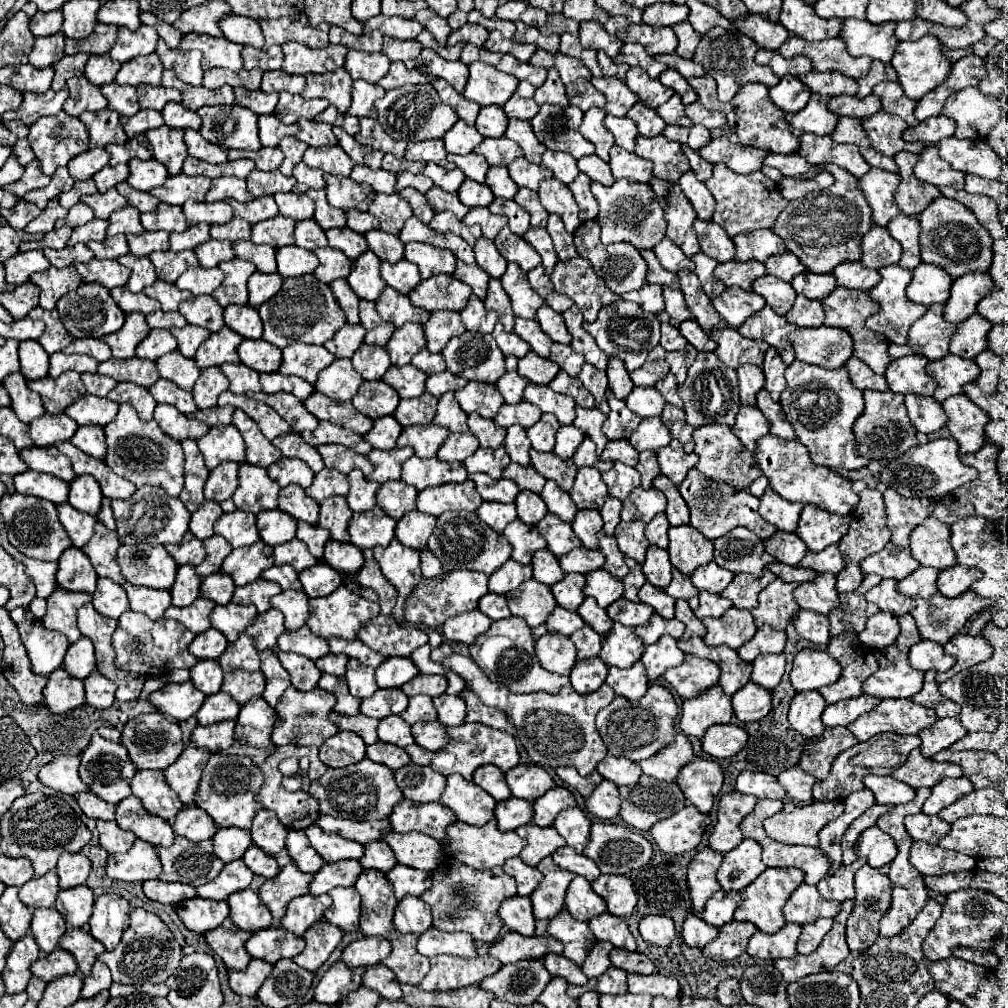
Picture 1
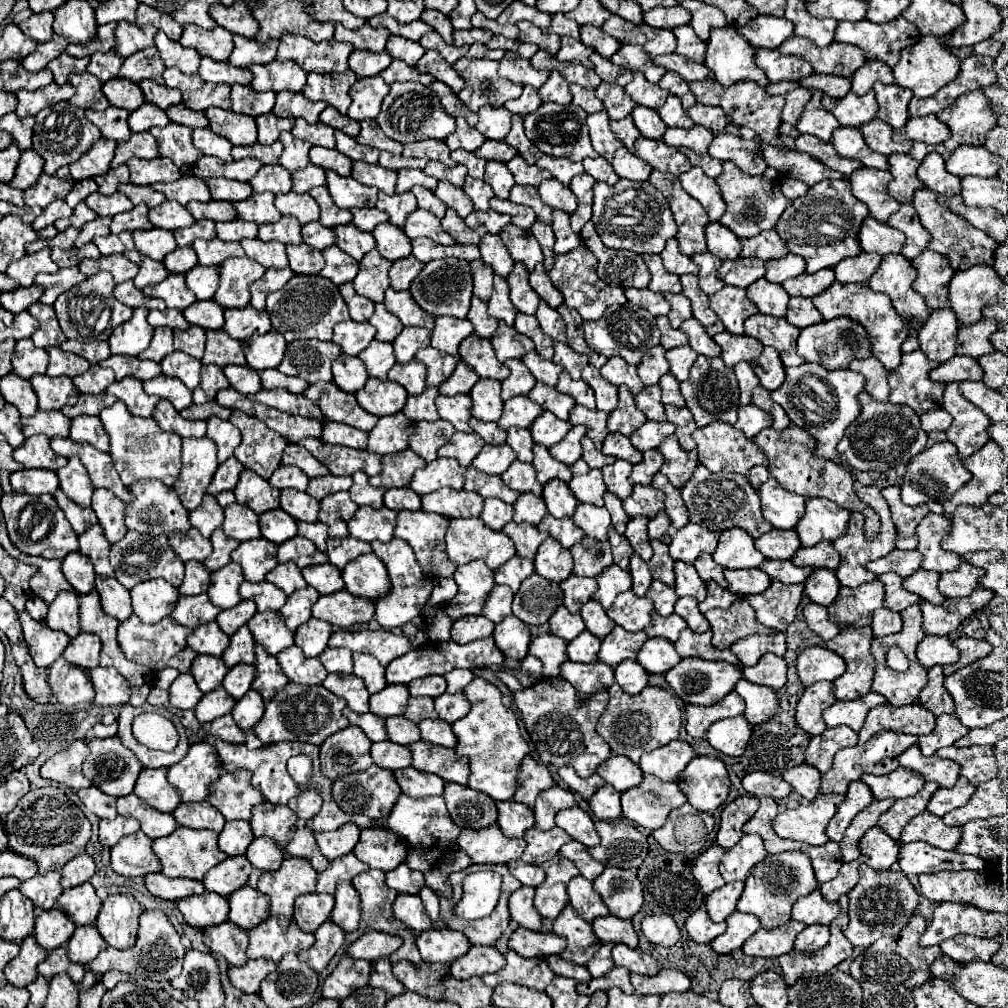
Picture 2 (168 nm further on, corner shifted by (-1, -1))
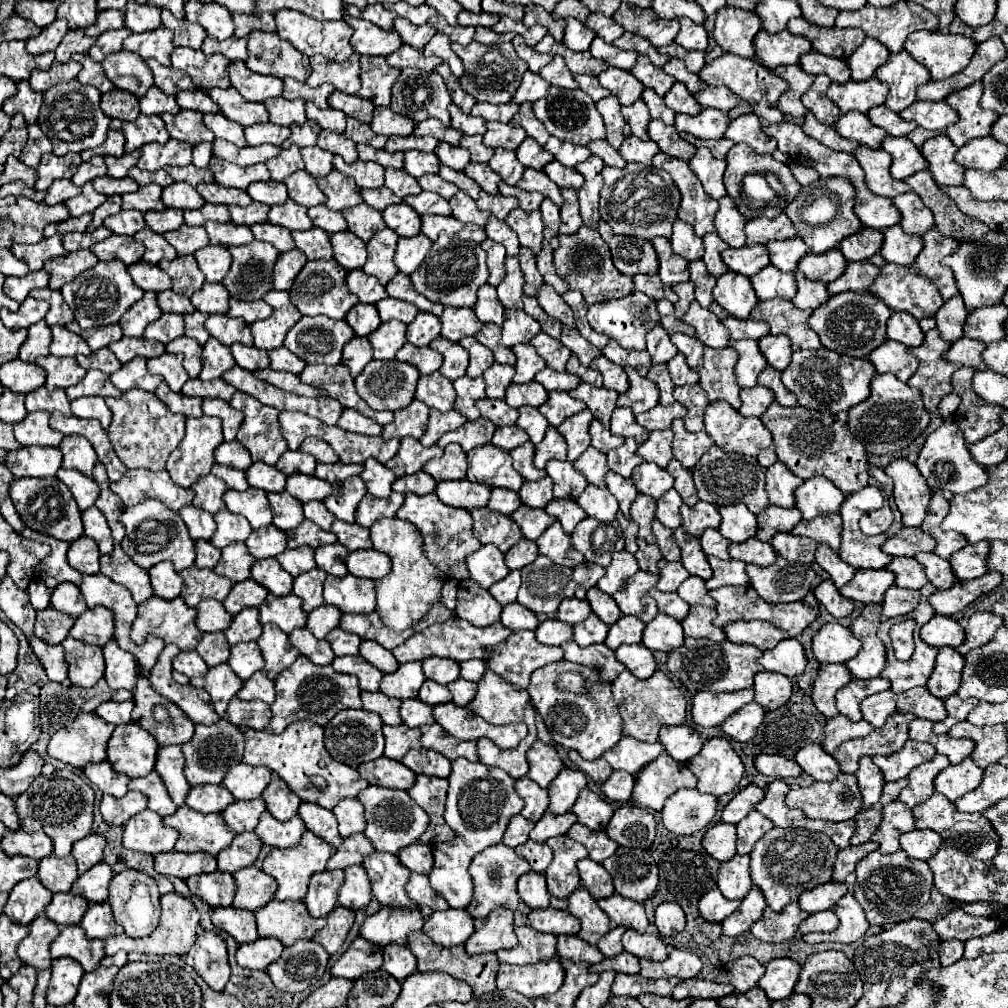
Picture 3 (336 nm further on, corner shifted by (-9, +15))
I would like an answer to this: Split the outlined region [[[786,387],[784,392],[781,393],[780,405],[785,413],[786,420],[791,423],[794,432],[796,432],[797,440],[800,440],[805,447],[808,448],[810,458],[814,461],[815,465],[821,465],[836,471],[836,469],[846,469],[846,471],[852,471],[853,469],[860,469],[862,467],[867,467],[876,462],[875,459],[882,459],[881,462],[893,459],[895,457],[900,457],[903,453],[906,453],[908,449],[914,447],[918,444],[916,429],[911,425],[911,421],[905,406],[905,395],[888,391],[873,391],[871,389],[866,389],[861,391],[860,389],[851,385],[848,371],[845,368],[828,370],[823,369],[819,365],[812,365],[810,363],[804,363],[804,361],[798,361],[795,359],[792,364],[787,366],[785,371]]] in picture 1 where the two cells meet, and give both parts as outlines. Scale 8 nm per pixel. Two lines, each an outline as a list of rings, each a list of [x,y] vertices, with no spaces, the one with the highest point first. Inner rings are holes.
[[[795,359],[785,371],[786,387],[781,393],[780,405],[786,420],[791,423],[797,440],[808,448],[810,458],[815,465],[836,469],[860,469],[872,465],[857,450],[853,426],[862,415],[865,400],[863,391],[851,385],[845,368],[828,370]]]
[[[866,389],[863,392],[865,406],[862,415],[856,419],[853,431],[857,442],[857,450],[862,456],[867,457],[868,460],[876,462],[875,459],[882,459],[881,462],[900,457],[906,453],[908,449],[918,444],[916,429],[911,425],[911,421],[905,406],[905,395],[888,391],[873,391]]]

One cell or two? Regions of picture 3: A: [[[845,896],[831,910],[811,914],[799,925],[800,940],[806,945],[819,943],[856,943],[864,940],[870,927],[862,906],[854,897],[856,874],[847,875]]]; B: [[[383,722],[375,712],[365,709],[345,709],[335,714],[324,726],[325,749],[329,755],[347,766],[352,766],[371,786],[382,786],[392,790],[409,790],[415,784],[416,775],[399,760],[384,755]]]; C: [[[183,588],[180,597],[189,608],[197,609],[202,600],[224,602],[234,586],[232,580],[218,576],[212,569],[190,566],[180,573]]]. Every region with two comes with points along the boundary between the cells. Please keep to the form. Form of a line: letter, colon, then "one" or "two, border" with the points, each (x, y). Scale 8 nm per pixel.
A: two, border (833, 909), (838, 920), (834, 929), (829, 932), (810, 932), (800, 935)
B: two, border (383, 755), (375, 759), (363, 761), (356, 769)
C: one

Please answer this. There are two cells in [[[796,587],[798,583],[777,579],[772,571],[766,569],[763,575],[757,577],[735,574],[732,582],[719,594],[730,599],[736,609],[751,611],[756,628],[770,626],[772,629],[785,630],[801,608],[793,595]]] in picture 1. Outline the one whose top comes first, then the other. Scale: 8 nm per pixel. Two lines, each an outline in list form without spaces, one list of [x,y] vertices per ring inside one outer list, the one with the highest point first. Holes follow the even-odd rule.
[[[764,570],[763,575],[753,577],[750,574],[735,574],[732,582],[722,590],[720,595],[730,599],[736,609],[751,611],[758,606],[758,594],[777,579],[776,575]]]
[[[775,579],[758,594],[758,606],[751,610],[756,628],[770,626],[785,630],[800,610],[794,591],[798,583]]]

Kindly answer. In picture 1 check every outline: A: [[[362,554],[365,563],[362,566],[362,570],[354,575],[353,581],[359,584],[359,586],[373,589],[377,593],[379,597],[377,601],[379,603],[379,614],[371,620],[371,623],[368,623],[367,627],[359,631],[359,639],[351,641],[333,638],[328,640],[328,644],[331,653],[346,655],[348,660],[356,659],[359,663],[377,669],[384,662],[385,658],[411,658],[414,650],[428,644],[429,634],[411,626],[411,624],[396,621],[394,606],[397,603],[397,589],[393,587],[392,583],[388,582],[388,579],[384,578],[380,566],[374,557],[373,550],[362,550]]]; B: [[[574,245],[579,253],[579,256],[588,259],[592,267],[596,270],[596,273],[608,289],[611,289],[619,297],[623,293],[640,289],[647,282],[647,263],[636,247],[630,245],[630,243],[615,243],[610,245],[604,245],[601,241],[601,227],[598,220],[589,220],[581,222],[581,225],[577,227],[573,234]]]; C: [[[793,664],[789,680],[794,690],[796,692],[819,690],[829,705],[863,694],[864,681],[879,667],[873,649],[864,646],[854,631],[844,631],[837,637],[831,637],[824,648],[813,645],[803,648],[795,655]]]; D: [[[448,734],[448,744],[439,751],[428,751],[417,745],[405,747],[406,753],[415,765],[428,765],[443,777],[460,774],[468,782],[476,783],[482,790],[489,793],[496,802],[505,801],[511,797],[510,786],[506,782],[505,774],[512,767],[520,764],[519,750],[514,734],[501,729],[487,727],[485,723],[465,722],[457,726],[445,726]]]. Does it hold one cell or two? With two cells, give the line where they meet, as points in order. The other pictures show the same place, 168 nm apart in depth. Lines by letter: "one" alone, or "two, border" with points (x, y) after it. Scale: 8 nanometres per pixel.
A: two, border (358, 639), (372, 648), (385, 657)
B: one
C: two, border (824, 648), (839, 664), (841, 671), (832, 684), (827, 684), (819, 690)
D: two, border (505, 773), (495, 764), (483, 764), (474, 772), (472, 776), (473, 781)

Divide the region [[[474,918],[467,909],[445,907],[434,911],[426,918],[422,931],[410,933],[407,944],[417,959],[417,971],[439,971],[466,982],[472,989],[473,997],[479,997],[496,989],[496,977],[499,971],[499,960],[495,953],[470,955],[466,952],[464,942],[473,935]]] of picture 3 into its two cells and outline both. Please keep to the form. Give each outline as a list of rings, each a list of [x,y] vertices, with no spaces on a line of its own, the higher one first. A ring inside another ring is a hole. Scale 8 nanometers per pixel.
[[[445,907],[426,918],[422,931],[433,943],[452,948],[464,944],[473,935],[473,920],[467,909]]]
[[[423,931],[410,933],[406,946],[417,959],[417,971],[439,971],[449,974],[453,978],[458,978],[458,980],[466,982],[470,986],[473,997],[479,997],[496,989],[496,977],[500,963],[495,953],[470,955],[466,952],[464,944],[458,944],[452,948],[444,948],[440,944],[433,943]]]

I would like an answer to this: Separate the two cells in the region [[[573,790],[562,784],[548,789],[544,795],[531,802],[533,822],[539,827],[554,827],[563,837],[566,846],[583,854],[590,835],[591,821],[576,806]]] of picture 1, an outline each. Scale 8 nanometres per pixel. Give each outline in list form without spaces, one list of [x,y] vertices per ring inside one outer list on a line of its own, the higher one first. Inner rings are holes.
[[[557,784],[548,789],[544,795],[531,802],[533,808],[533,822],[539,827],[550,827],[558,813],[576,807],[573,790],[562,784]]]
[[[576,806],[558,813],[551,826],[563,837],[566,846],[575,853],[583,854],[590,835],[591,821],[582,809]]]

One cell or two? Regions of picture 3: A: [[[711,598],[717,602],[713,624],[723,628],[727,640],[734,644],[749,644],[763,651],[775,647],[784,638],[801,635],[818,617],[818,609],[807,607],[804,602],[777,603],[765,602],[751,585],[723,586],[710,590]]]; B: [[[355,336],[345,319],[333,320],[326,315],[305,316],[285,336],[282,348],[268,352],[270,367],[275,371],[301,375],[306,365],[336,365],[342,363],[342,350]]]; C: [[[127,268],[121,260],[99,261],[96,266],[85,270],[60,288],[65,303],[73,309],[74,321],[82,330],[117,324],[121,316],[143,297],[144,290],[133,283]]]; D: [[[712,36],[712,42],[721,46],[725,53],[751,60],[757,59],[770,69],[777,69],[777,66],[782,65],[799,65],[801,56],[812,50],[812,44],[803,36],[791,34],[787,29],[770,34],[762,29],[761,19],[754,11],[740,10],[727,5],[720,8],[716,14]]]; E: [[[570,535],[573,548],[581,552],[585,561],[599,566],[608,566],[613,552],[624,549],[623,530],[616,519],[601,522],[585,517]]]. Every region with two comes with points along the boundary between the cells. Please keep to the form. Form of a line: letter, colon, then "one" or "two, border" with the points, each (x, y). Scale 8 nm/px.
A: two, border (722, 627), (731, 621), (763, 620), (779, 627), (788, 636)
B: two, border (283, 347), (292, 351), (306, 364)
C: one
D: two, border (761, 28), (755, 37), (756, 58)
E: one

